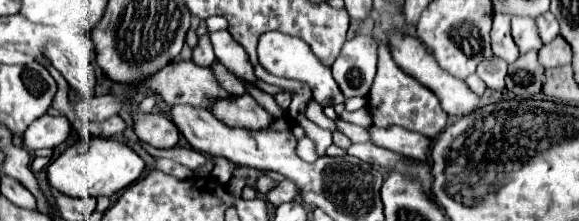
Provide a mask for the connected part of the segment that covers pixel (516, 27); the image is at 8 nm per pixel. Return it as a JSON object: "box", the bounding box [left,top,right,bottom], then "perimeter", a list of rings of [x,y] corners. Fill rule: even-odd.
{"box":[512,18,542,54],"perimeter":[[[512,18],[512,38],[516,46],[520,48],[520,54],[526,54],[530,50],[540,50],[542,40],[536,34],[536,24],[532,18]]]}

